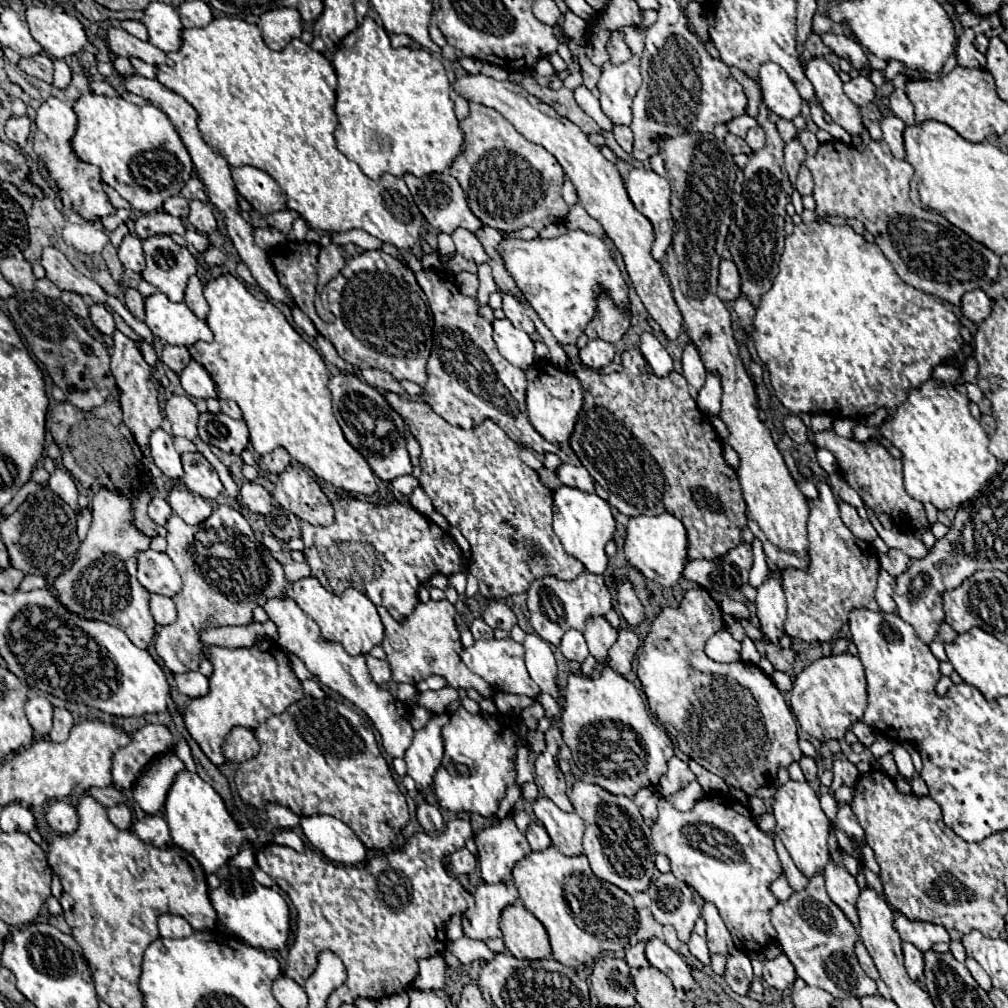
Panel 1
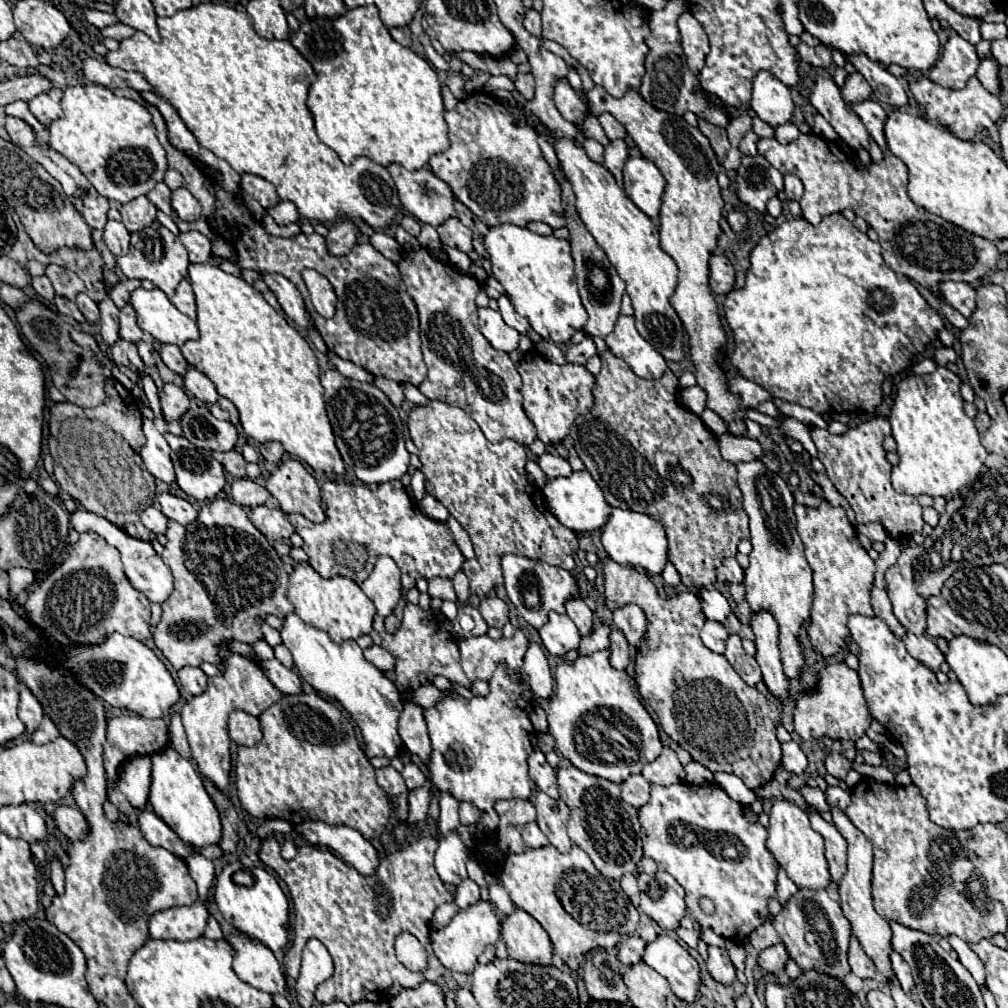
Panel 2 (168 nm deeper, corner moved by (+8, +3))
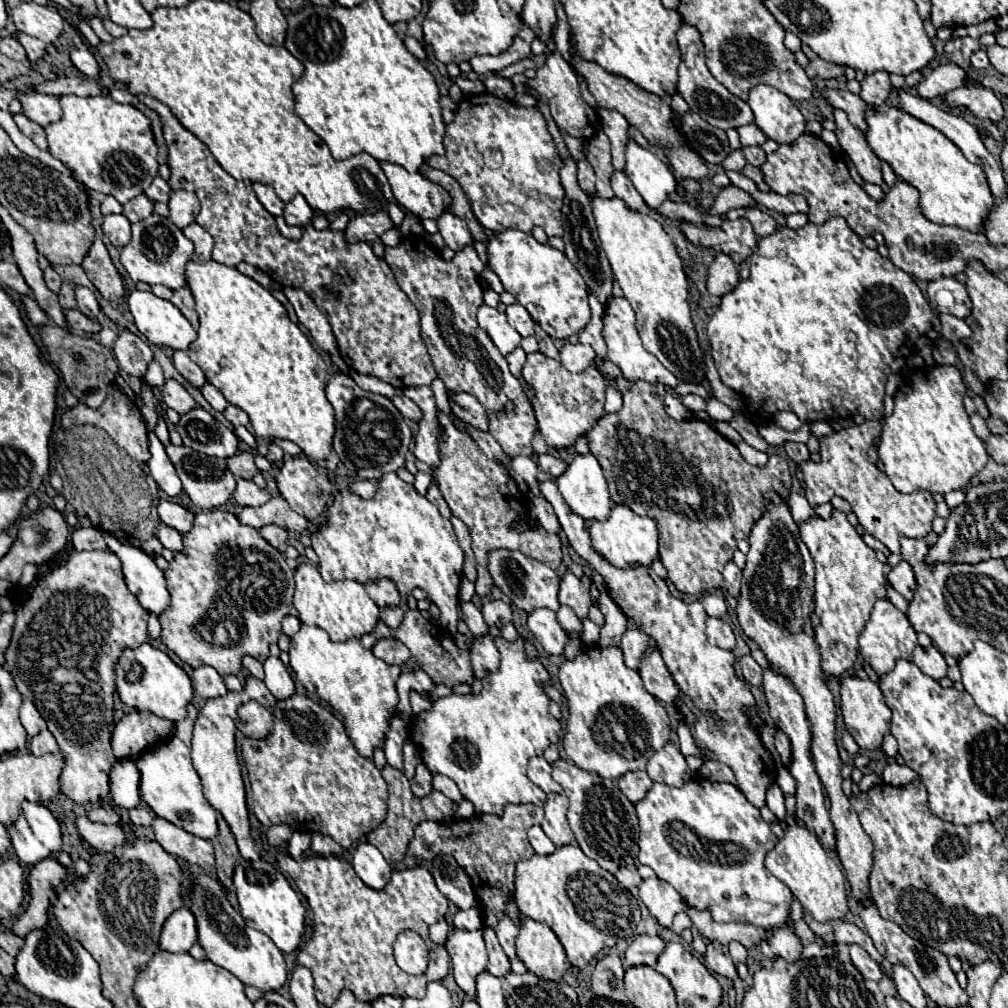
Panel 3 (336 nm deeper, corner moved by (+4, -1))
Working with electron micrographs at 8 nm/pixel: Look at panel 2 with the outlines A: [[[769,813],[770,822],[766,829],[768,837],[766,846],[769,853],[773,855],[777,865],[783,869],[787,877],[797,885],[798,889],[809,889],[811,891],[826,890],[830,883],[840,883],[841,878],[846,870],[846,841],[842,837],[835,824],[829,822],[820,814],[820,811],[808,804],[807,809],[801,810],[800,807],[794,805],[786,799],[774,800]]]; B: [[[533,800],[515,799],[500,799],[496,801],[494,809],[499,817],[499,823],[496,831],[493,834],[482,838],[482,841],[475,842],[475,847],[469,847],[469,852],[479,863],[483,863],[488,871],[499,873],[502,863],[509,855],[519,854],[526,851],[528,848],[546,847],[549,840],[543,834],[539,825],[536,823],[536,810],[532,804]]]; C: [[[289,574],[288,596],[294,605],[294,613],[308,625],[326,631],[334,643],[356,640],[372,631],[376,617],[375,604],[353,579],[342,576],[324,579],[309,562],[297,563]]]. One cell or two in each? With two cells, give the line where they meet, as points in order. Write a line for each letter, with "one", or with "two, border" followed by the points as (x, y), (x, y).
A: two, border (804, 810), (809, 824), (822, 836), (823, 854), (827, 861), (832, 882)
B: two, border (535, 822), (530, 821), (521, 830), (523, 842), (528, 847)
C: one

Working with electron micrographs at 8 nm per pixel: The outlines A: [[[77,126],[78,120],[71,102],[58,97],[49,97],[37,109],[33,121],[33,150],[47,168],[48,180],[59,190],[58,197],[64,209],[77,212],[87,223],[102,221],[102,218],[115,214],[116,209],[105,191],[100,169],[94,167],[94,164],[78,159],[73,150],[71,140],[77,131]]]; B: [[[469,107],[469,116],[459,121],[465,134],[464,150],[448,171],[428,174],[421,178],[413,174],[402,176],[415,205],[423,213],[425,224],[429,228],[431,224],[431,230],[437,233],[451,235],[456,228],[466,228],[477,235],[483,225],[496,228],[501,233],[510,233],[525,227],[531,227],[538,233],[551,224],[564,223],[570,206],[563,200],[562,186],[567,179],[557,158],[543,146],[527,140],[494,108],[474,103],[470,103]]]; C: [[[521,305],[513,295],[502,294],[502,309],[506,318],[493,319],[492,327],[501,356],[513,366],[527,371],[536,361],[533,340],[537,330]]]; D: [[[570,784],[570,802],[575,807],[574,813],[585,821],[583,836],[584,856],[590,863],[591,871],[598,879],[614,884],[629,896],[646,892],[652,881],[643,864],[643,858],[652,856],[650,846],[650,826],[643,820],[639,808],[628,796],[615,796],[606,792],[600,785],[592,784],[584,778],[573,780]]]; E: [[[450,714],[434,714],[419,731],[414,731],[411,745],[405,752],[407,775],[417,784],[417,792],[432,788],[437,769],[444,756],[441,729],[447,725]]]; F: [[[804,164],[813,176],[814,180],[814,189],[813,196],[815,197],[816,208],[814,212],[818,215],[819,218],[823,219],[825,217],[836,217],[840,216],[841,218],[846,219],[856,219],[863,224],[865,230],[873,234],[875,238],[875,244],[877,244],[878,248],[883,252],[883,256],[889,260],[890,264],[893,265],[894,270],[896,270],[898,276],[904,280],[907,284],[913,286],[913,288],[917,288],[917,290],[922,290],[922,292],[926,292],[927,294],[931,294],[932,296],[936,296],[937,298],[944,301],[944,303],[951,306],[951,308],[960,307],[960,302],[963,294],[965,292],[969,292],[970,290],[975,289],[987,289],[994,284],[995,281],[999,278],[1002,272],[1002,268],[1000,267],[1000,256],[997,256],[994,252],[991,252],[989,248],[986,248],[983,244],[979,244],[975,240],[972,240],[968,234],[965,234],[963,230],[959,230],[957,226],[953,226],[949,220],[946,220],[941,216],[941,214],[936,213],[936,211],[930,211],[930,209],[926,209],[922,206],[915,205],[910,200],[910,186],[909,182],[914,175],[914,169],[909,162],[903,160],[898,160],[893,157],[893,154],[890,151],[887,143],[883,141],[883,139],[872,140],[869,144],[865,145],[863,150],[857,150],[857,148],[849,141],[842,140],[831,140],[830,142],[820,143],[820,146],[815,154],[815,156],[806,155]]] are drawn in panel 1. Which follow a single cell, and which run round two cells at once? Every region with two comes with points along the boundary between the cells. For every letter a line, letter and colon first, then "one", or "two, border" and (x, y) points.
A: one
B: two, border (448, 170), (463, 190), (468, 208), (484, 224)
C: two, border (506, 318), (518, 329), (523, 329), (533, 338)
D: one
E: one
F: one

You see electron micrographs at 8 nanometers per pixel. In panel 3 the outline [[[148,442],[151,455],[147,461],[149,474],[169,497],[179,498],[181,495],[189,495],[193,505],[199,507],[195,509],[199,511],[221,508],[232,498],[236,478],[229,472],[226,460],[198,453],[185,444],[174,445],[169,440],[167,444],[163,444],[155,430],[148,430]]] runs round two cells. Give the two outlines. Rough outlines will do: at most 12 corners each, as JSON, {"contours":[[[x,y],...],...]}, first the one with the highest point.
{"contours":[[[148,430],[150,476],[169,497],[181,479],[155,430]],[[164,444],[199,511],[221,508],[235,492],[226,460]]]}

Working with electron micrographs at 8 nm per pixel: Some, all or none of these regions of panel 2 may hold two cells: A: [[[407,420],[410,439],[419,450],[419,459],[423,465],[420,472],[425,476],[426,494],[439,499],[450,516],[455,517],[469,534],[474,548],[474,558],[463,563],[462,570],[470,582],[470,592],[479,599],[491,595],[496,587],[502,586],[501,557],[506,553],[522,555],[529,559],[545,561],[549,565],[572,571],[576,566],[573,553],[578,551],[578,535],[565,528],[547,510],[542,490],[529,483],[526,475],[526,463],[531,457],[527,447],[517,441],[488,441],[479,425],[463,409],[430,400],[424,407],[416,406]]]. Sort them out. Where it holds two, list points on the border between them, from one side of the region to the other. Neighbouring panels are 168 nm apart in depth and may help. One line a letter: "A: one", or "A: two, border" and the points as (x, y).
A: one

